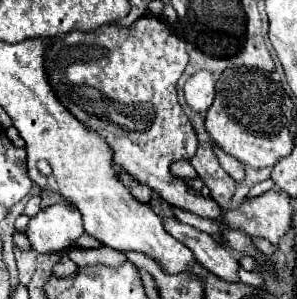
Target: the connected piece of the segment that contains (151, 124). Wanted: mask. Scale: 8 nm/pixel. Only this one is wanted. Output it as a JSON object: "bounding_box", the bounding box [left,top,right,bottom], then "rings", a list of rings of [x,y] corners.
{"bounding_box":[45,16,273,276],"rings":[[[147,16],[129,28],[107,24],[91,32],[69,32],[53,40],[45,54],[45,68],[57,98],[87,128],[99,132],[109,142],[117,168],[129,172],[137,182],[151,186],[171,206],[217,222],[233,250],[251,256],[263,272],[273,276],[273,264],[255,248],[253,238],[239,228],[227,226],[221,206],[211,196],[205,200],[201,192],[193,190],[169,170],[175,160],[191,160],[197,150],[193,124],[177,102],[175,86],[185,66],[187,50],[183,38],[167,28],[163,20]]]}

